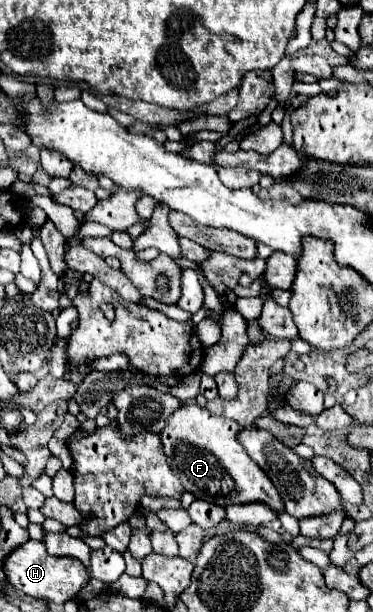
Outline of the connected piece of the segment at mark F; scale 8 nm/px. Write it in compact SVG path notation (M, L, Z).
M183 404L167 418L159 438L171 470L181 480L185 490L195 494L195 498L219 506L261 500L281 512L283 502L279 500L279 492L267 474L263 474L263 470L259 470L259 466L255 466L255 462L249 458L247 450L239 442L239 432L241 426L233 420L215 416L197 404Z

